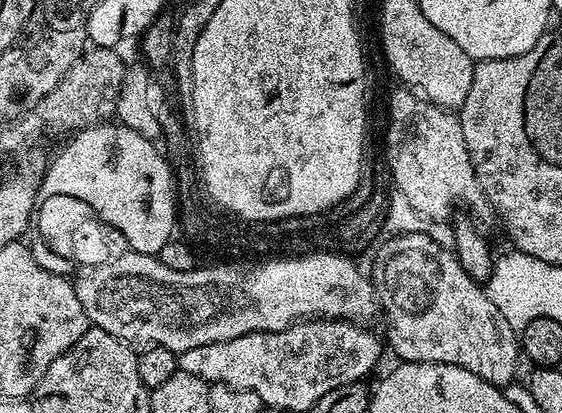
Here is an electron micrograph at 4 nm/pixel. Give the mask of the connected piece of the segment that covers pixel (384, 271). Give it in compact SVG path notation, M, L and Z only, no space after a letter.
M423 231L403 234L402 236L389 236L386 239L386 244L378 250L377 257L373 260L373 272L371 271L373 292L377 295L380 315L385 315L385 324L389 327L389 344L393 347L394 354L398 356L396 359L410 364L450 364L451 366L459 366L463 370L471 370L471 374L483 378L488 384L503 389L506 385L514 383L516 377L513 375L517 372L517 356L519 360L518 333L507 322L507 318L503 318L503 314L499 314L499 310L495 310L495 302L491 302L491 298L487 298L484 287L478 281L472 280L461 269L461 263L458 262L456 255L446 245L445 249L439 241L432 240L429 235L428 231Z

